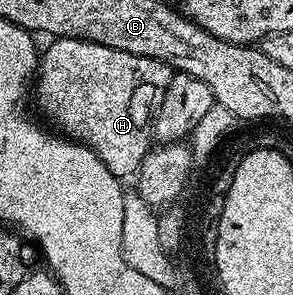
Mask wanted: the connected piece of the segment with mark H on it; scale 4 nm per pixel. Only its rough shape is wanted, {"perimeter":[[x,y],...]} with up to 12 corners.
{"perimeter":[[55,37],[40,113],[121,181],[152,150],[171,67]]}

